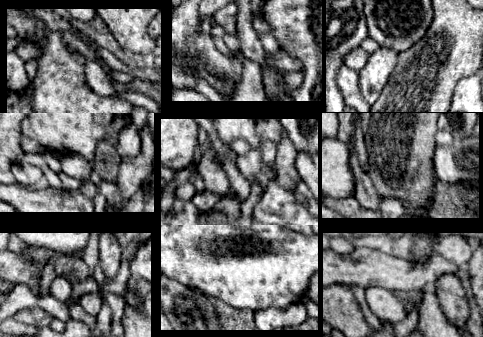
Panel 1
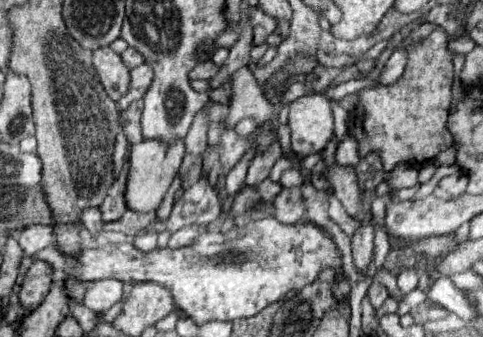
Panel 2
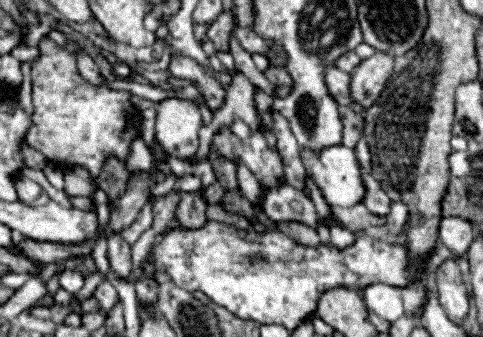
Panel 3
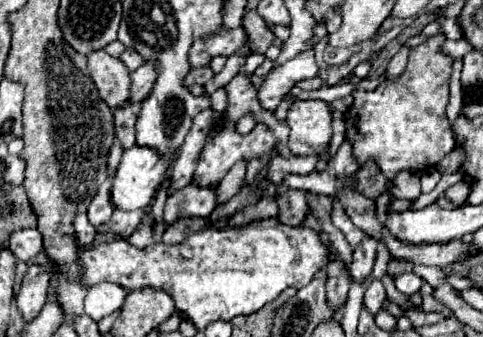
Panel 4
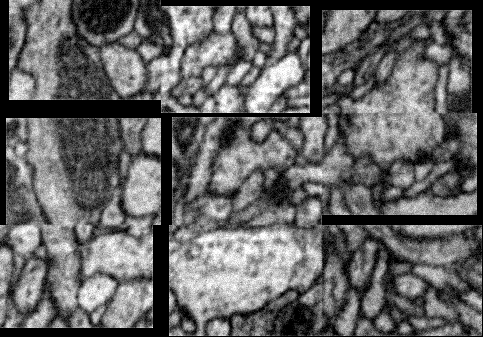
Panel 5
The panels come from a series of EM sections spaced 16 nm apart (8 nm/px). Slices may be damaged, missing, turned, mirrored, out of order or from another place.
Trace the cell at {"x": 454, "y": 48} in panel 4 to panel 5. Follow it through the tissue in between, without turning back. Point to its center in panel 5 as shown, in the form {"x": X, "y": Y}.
{"x": 440, "y": 54}

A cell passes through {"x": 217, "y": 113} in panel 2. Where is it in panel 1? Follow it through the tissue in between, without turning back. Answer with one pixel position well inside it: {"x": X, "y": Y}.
{"x": 268, "y": 129}

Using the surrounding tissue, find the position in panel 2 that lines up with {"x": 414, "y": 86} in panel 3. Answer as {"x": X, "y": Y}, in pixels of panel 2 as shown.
{"x": 71, "y": 80}

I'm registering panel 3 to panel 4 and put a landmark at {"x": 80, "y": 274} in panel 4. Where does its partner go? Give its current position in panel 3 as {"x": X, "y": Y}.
{"x": 404, "y": 273}

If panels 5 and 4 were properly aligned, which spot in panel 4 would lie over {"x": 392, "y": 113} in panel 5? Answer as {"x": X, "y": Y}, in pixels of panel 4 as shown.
{"x": 399, "y": 123}

